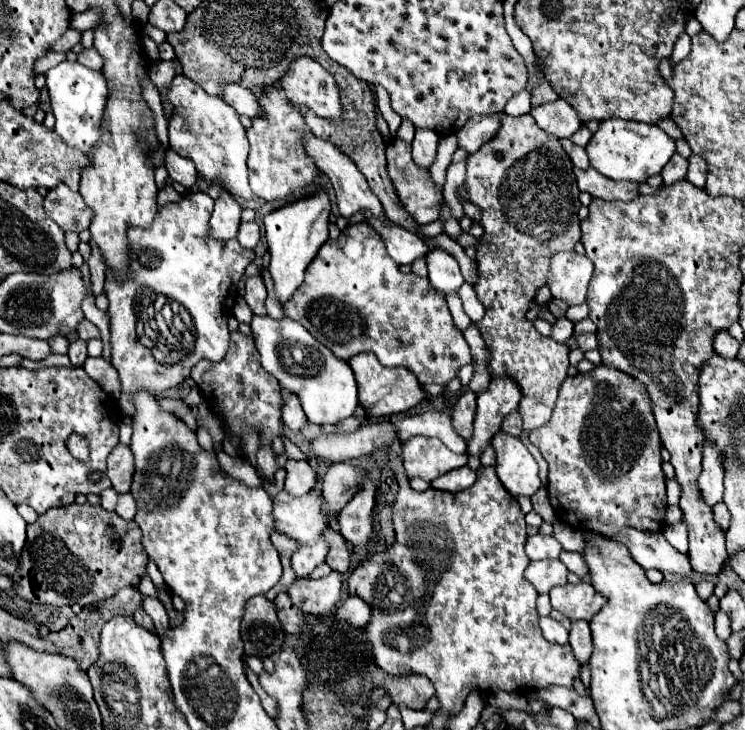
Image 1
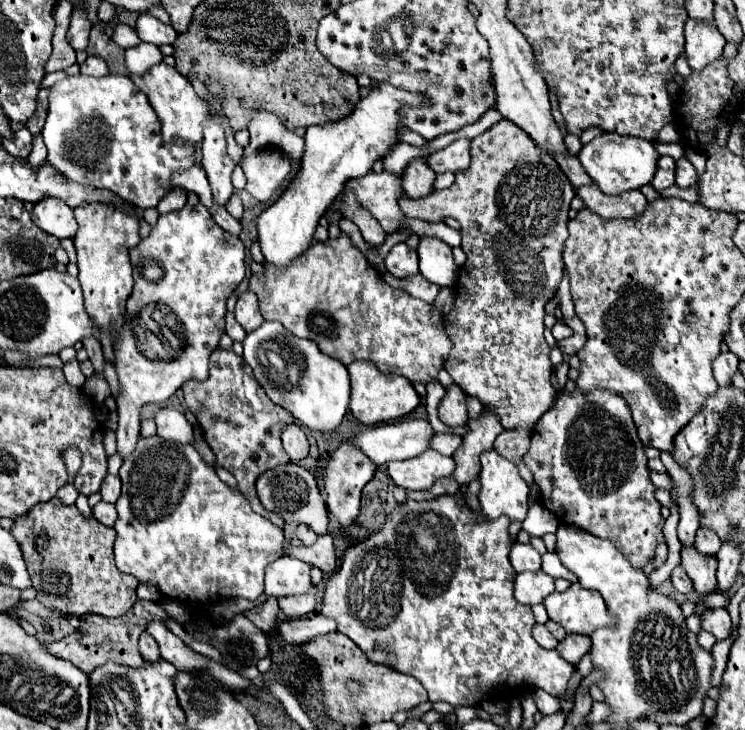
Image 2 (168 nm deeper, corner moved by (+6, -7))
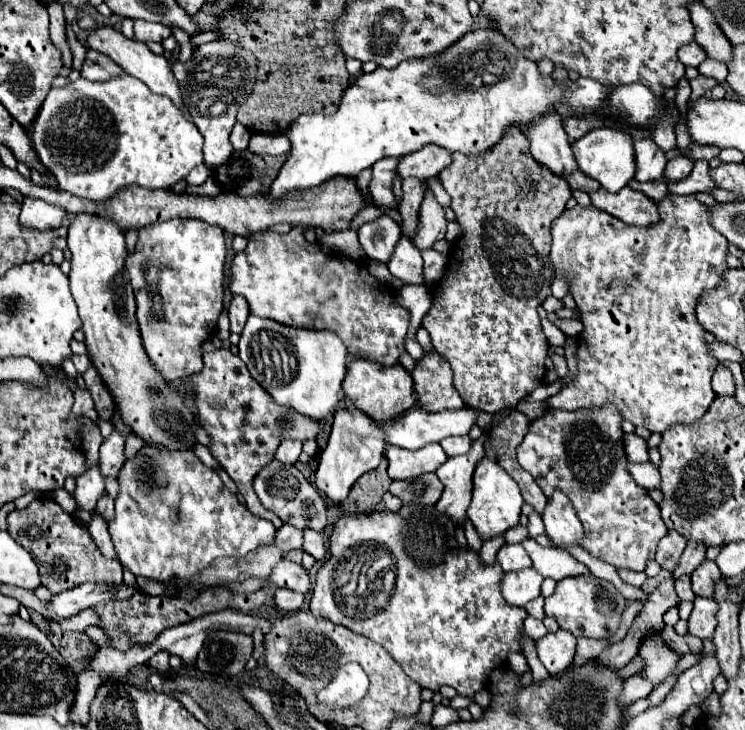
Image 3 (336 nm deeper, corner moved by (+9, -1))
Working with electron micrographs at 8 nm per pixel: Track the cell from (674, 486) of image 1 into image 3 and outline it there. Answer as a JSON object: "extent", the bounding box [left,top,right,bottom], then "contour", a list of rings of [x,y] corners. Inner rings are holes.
{"extent":[623,434,649,463],"contour":[[[623,434],[625,451],[629,461],[634,463],[647,462],[649,460],[647,441],[636,434]]]}

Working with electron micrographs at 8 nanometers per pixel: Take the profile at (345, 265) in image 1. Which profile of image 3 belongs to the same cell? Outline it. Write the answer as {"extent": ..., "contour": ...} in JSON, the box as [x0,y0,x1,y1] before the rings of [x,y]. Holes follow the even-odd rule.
{"extent":[230,228,410,366],"contour":[[[292,228],[288,234],[276,232],[254,232],[248,236],[248,246],[244,252],[236,254],[230,266],[230,294],[244,296],[250,306],[250,314],[260,318],[270,318],[286,326],[310,328],[310,330],[332,330],[336,332],[352,356],[360,354],[362,358],[380,362],[384,366],[398,364],[398,356],[406,352],[404,338],[408,332],[410,314],[394,302],[392,292],[382,286],[374,276],[368,274],[366,266],[344,258],[344,256],[326,256],[316,244],[304,240],[300,228]]]}

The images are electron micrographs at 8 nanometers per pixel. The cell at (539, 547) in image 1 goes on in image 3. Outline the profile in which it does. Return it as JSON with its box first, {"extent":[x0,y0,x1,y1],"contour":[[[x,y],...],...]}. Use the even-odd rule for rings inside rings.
{"extent":[498,544,532,572],"contour":[[[506,544],[498,552],[498,562],[504,572],[514,572],[514,570],[524,570],[532,566],[532,560],[528,552],[522,546],[516,544]]]}

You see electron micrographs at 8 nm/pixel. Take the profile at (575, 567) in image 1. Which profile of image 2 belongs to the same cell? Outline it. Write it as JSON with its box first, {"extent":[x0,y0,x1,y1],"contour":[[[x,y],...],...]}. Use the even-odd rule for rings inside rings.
{"extent":[541,552,577,584],"contour":[[[545,552],[543,554],[543,566],[541,566],[549,576],[553,576],[553,578],[565,578],[565,580],[569,580],[571,584],[575,584],[577,582],[577,576],[573,576],[573,572],[569,572],[565,566],[563,566],[563,562],[559,560],[559,556],[555,556],[553,552]]]}

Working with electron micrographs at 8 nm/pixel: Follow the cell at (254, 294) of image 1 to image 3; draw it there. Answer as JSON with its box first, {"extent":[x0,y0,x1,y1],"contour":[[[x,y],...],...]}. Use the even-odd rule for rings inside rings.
{"extent":[228,296,248,334],"contour":[[[234,296],[232,302],[230,302],[230,308],[228,308],[228,316],[230,316],[230,332],[234,334],[240,334],[244,324],[246,324],[246,318],[248,318],[248,302],[246,298],[242,296]]]}

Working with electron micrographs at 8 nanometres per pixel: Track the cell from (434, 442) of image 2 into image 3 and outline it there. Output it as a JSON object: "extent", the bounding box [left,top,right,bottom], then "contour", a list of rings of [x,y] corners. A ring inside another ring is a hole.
{"extent":[440,436,472,456],"contour":[[[448,436],[440,442],[440,446],[444,448],[446,456],[458,456],[458,454],[466,454],[472,446],[470,436]]]}

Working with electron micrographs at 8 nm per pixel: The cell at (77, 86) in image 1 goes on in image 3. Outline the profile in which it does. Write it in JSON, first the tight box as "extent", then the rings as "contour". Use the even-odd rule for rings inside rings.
{"extent":[32,74,202,202],"contour":[[[128,74],[110,82],[78,78],[64,88],[52,88],[32,124],[32,142],[40,162],[56,176],[58,186],[92,202],[106,202],[130,184],[168,190],[178,180],[184,180],[194,166],[202,164],[202,134],[198,134],[198,128],[170,98],[150,92],[144,82]]]}

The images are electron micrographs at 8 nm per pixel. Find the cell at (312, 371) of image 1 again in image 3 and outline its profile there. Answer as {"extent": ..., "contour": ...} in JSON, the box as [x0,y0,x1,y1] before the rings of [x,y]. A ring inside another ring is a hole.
{"extent":[240,316,348,420],"contour":[[[248,316],[240,334],[240,358],[254,380],[282,406],[314,420],[334,414],[342,398],[348,350],[332,330],[304,330],[278,324],[274,320]]]}

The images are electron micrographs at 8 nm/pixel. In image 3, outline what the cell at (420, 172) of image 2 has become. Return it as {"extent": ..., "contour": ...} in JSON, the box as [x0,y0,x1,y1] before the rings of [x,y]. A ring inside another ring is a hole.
{"extent":[398,178,426,238],"contour":[[[404,178],[402,180],[402,200],[398,206],[398,212],[402,216],[402,228],[404,236],[414,238],[414,230],[418,230],[418,210],[424,200],[426,184],[418,178]]]}

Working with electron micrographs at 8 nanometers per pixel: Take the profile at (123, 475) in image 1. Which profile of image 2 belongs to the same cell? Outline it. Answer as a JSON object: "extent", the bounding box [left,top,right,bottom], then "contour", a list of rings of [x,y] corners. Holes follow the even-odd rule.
{"extent":[101,474,121,502],"contour":[[[107,474],[103,484],[101,484],[101,496],[103,496],[103,502],[117,502],[121,494],[121,480],[119,476],[113,476],[113,474]]]}

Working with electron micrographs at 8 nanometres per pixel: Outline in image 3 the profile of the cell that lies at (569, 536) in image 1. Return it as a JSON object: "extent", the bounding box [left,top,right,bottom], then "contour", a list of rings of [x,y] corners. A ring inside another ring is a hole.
{"extent":[528,512,544,538],"contour":[[[530,512],[530,516],[528,516],[528,536],[532,536],[532,538],[536,538],[538,534],[542,534],[544,532],[544,526],[542,526],[542,518],[536,514],[536,512]]]}

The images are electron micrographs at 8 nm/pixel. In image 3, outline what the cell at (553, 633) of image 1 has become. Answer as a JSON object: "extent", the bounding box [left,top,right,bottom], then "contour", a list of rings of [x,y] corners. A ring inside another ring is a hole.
{"extent":[524,616,546,640],"contour":[[[528,616],[528,618],[524,620],[524,632],[526,632],[532,640],[538,640],[538,638],[542,638],[542,636],[546,634],[546,628],[544,628],[542,620],[536,620],[536,618]]]}

